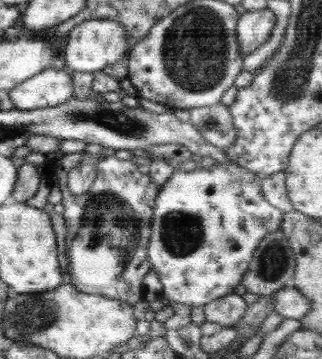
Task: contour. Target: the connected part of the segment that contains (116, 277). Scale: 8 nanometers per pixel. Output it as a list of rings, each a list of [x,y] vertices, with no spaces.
[[[83,152],[56,153],[48,162],[48,175],[52,185],[58,186],[63,195],[62,205],[63,219],[67,230],[67,259],[69,261],[69,273],[72,275],[71,285],[87,294],[101,294],[121,300],[129,305],[144,298],[143,279],[151,271],[147,261],[147,246],[150,240],[152,213],[155,207],[158,190],[157,184],[153,184],[149,174],[143,174],[137,169],[137,165],[130,160],[121,160],[115,153],[106,152],[98,158],[96,164],[96,178],[88,193],[75,195],[67,186],[67,176],[71,168],[80,165]]]

